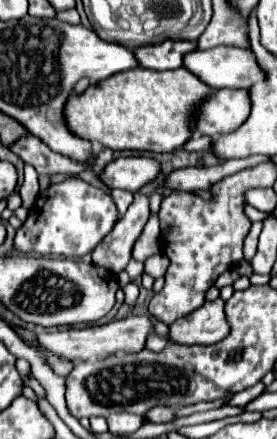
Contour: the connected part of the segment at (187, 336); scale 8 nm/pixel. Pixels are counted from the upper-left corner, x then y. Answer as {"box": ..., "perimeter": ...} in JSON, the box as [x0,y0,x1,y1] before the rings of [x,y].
{"box":[146,298,230,352],"perimeter":[[[222,298],[214,302],[206,302],[202,308],[192,312],[190,316],[184,316],[170,324],[168,338],[158,336],[156,332],[146,338],[146,348],[160,352],[164,346],[170,344],[214,344],[226,338],[230,332],[230,326],[224,316],[224,301]]]}

